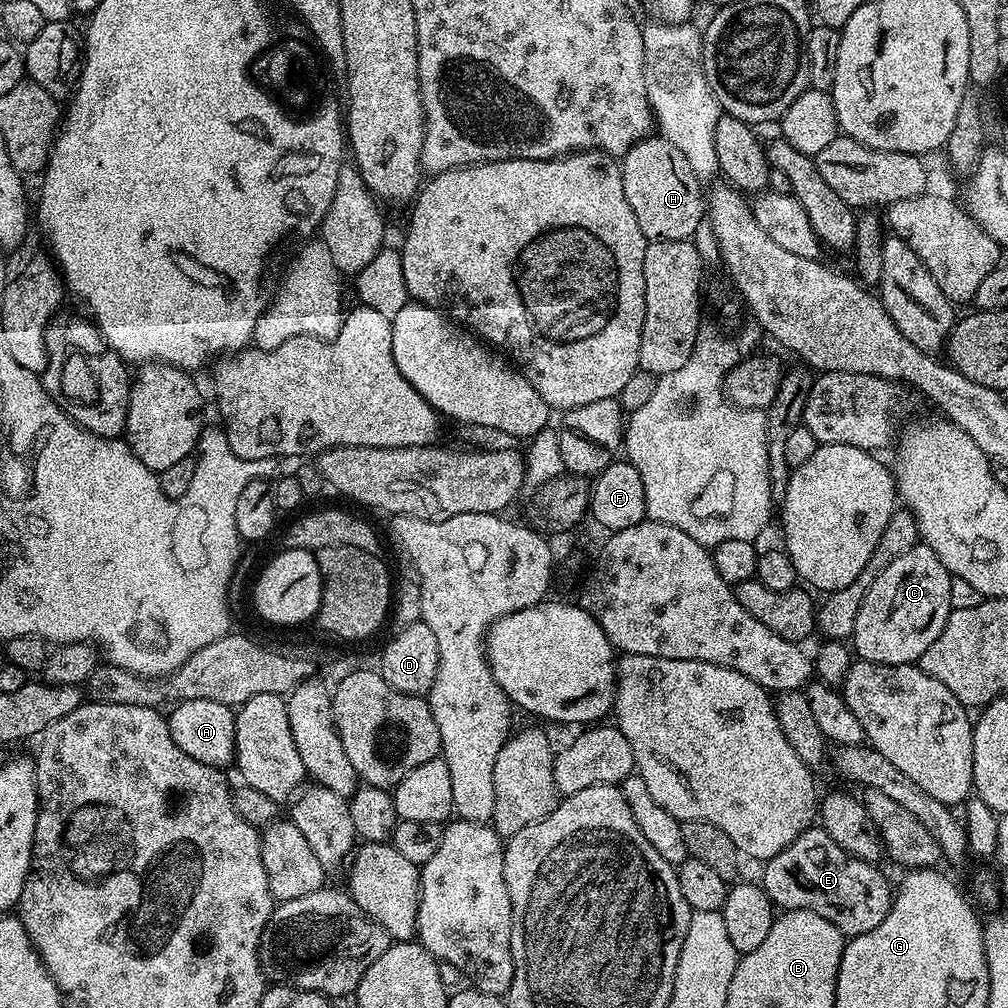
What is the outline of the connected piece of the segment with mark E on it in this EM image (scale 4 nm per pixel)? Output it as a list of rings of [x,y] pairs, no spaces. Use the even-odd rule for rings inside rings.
[[[819,826],[810,827],[798,834],[798,838],[794,838],[786,850],[774,854],[774,858],[767,860],[763,868],[763,890],[777,909],[810,910],[814,914],[822,914],[826,922],[834,922],[834,926],[838,926],[838,930],[848,938],[874,930],[878,922],[888,918],[888,912],[892,908],[894,888],[893,885],[888,885],[888,880],[879,872],[879,867],[862,858],[854,858],[842,850],[842,846],[838,846],[838,842],[834,842],[834,838],[830,838],[830,834],[826,834],[826,830]]]

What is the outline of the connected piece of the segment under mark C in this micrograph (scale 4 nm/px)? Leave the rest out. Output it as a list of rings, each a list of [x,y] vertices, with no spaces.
[[[926,543],[915,544],[906,554],[898,554],[864,593],[850,637],[853,653],[875,664],[916,664],[934,643],[934,638],[942,634],[942,626],[946,626],[946,618],[952,613],[952,579],[938,554]]]

